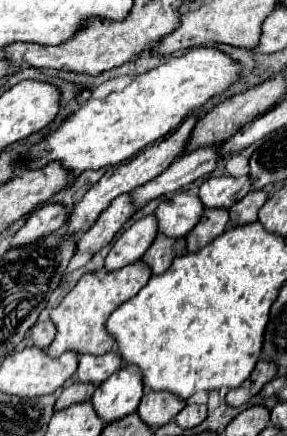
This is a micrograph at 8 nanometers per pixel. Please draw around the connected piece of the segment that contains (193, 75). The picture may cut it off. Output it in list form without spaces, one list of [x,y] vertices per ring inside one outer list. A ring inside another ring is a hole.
[[[216,47],[192,49],[182,57],[174,57],[148,73],[138,75],[120,93],[110,93],[104,99],[88,99],[44,141],[32,145],[26,161],[32,163],[40,153],[42,165],[58,159],[74,173],[122,163],[146,145],[164,139],[192,111],[204,107],[212,97],[222,95],[238,81],[242,81],[240,63],[230,55]]]

